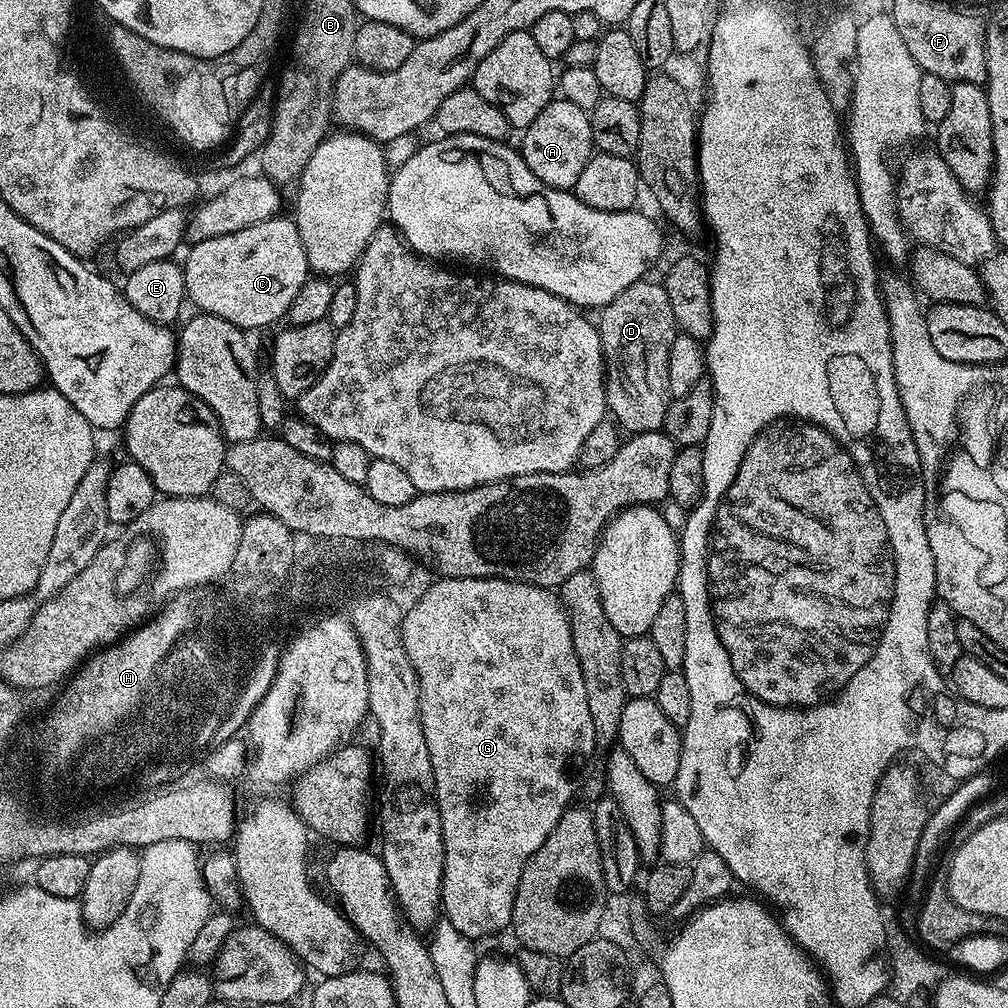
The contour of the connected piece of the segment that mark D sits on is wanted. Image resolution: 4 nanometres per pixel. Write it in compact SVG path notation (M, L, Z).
M645 278L626 286L626 290L622 290L622 294L614 298L614 302L607 304L599 316L600 344L604 347L604 394L611 419L628 434L661 431L670 403L668 394L670 346L678 335L674 310L670 310L670 298L666 298L663 283L656 281L655 284L651 278Z

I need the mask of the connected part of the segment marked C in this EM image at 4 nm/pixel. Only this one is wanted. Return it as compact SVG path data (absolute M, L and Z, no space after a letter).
M281 214L261 224L246 226L246 230L234 230L234 234L222 234L222 238L206 238L192 244L188 257L182 260L187 299L191 303L193 300L201 313L226 318L226 322L245 330L264 328L275 320L283 321L290 302L294 302L294 294L302 290L310 275L302 234L298 234L295 219L288 217L287 220L286 216Z

